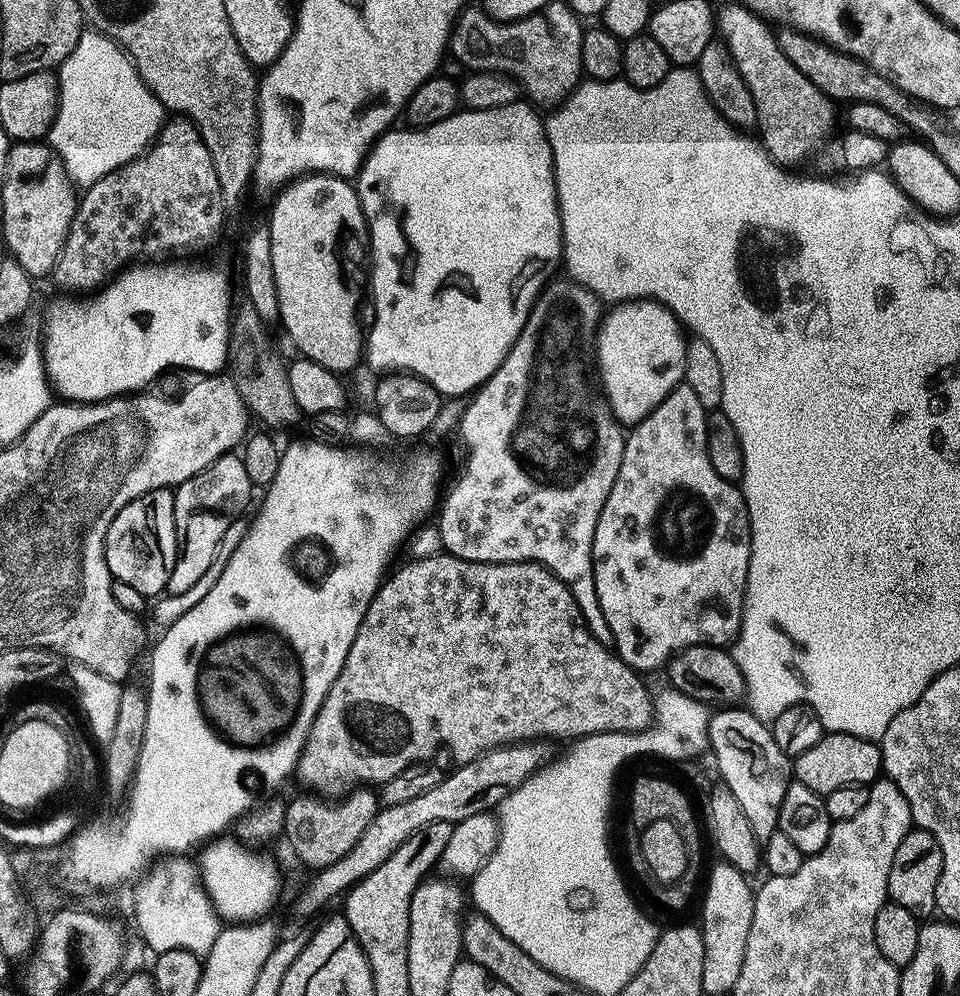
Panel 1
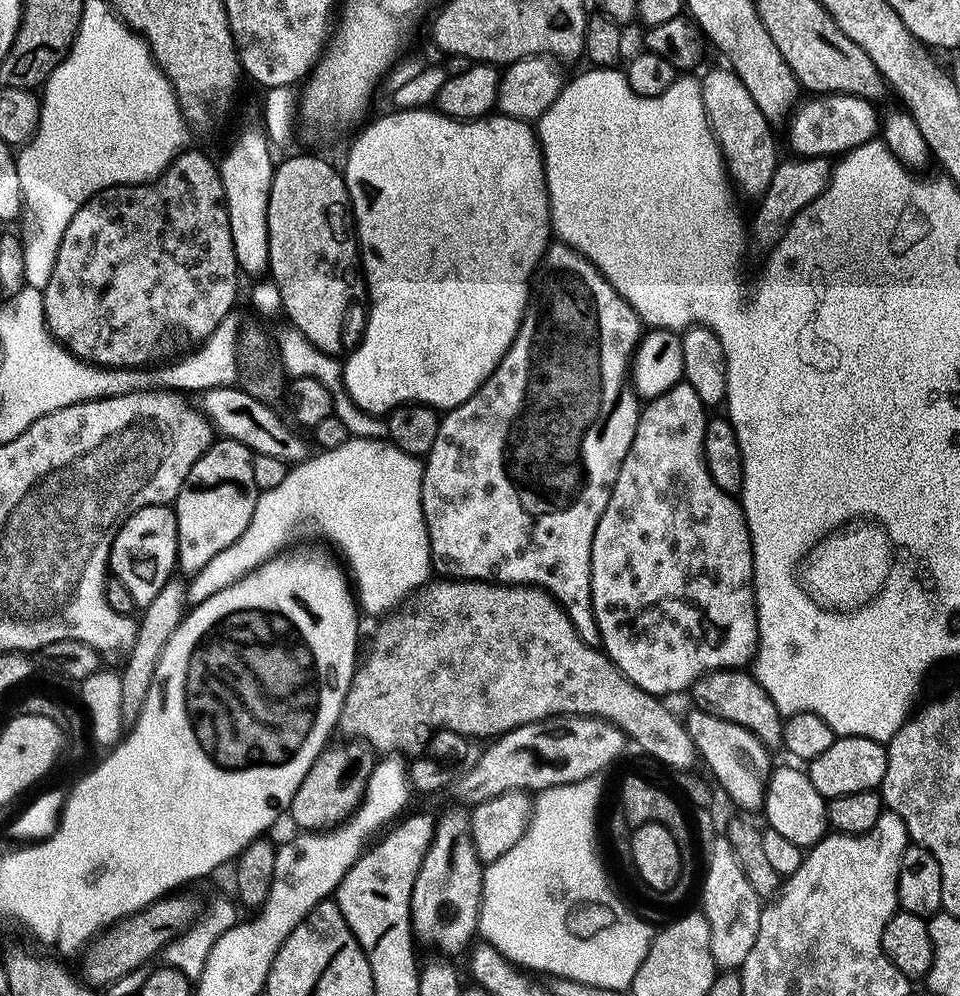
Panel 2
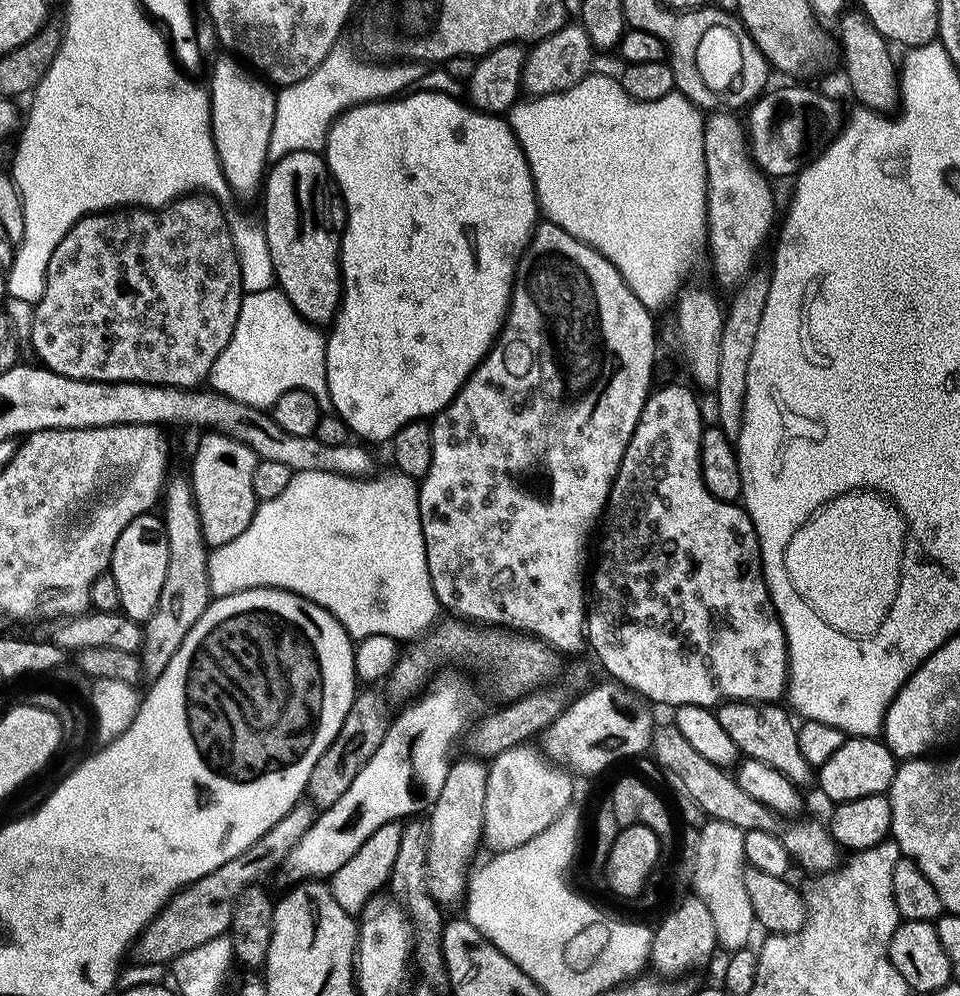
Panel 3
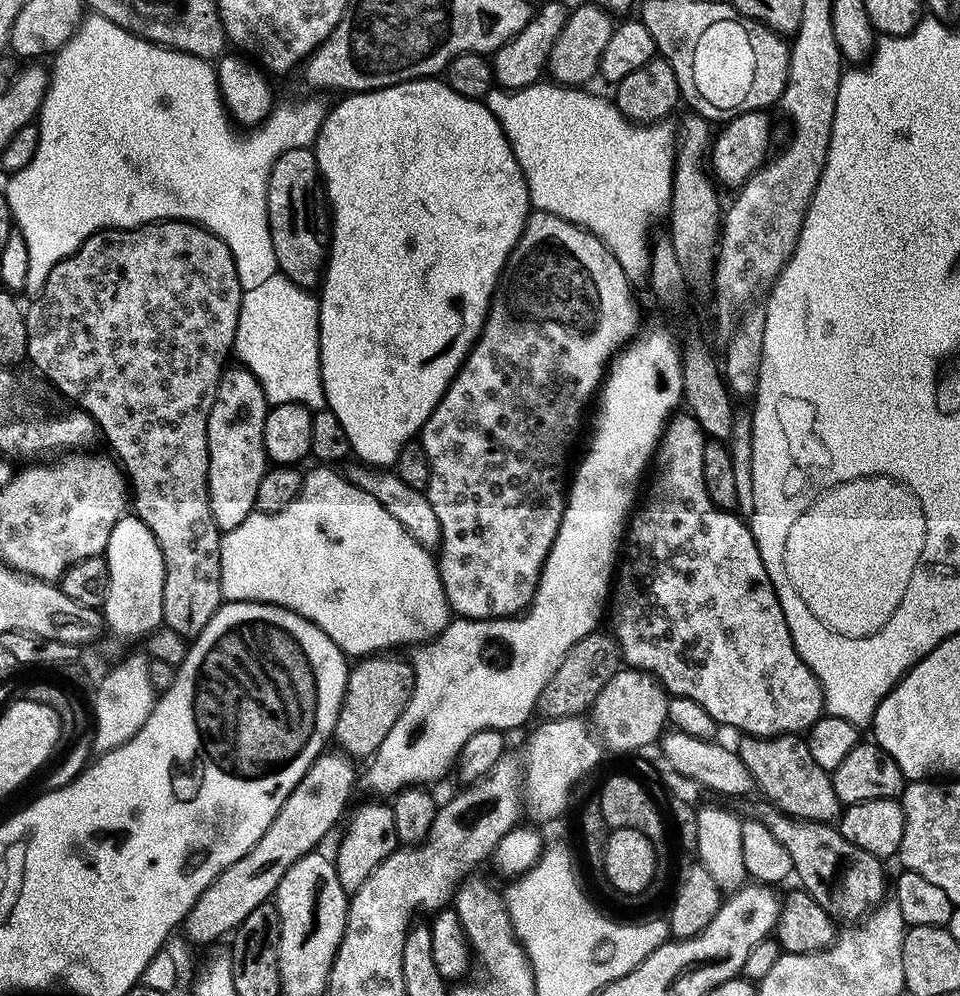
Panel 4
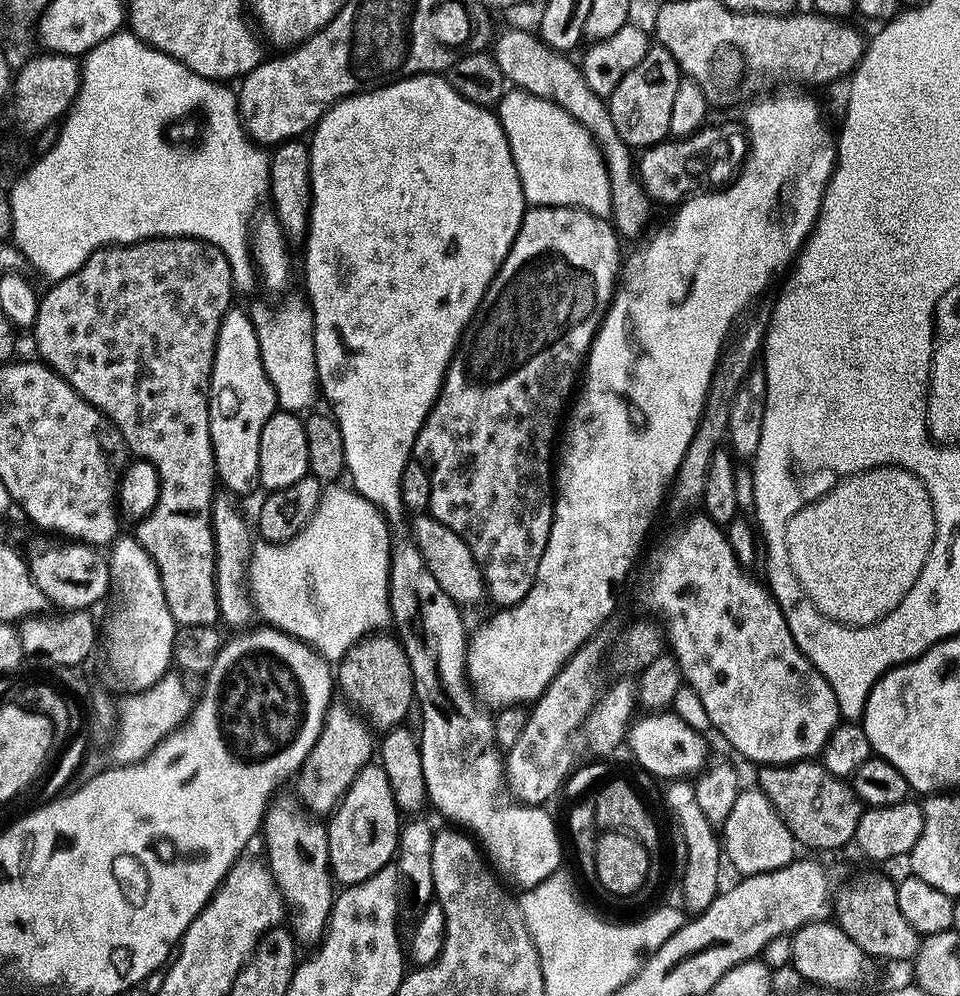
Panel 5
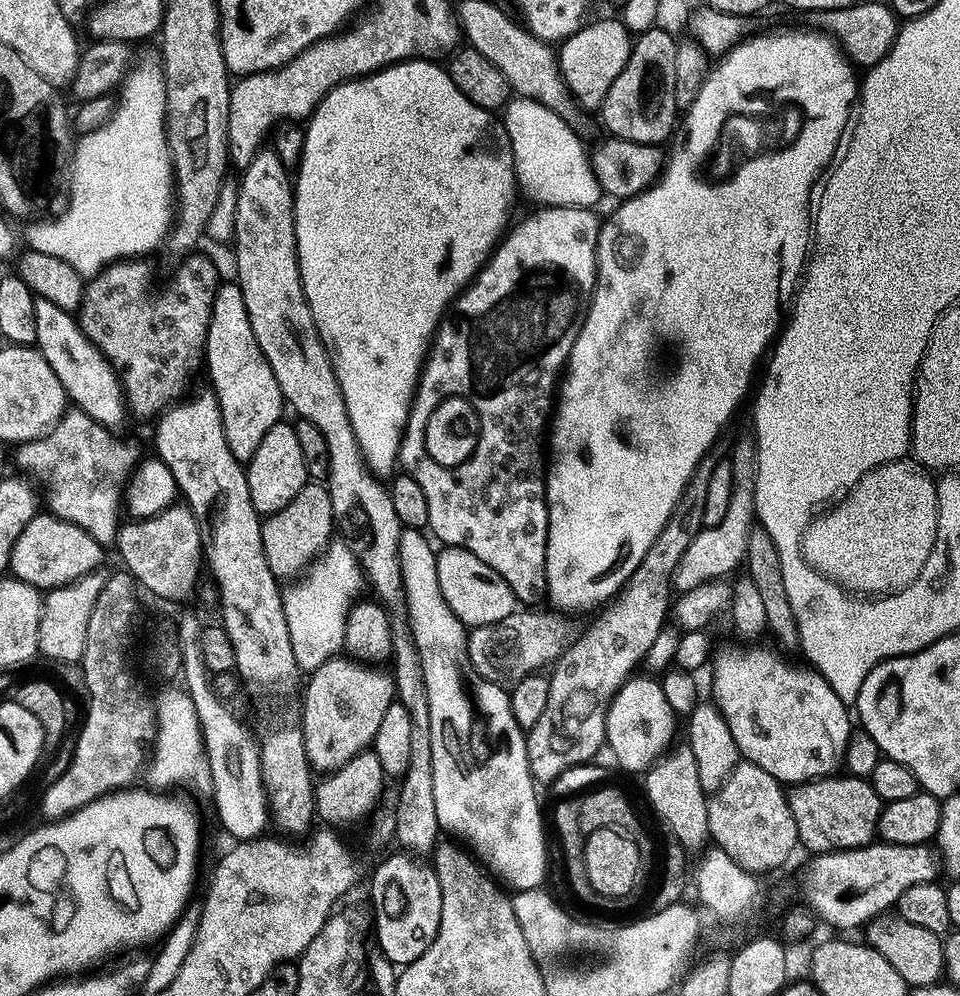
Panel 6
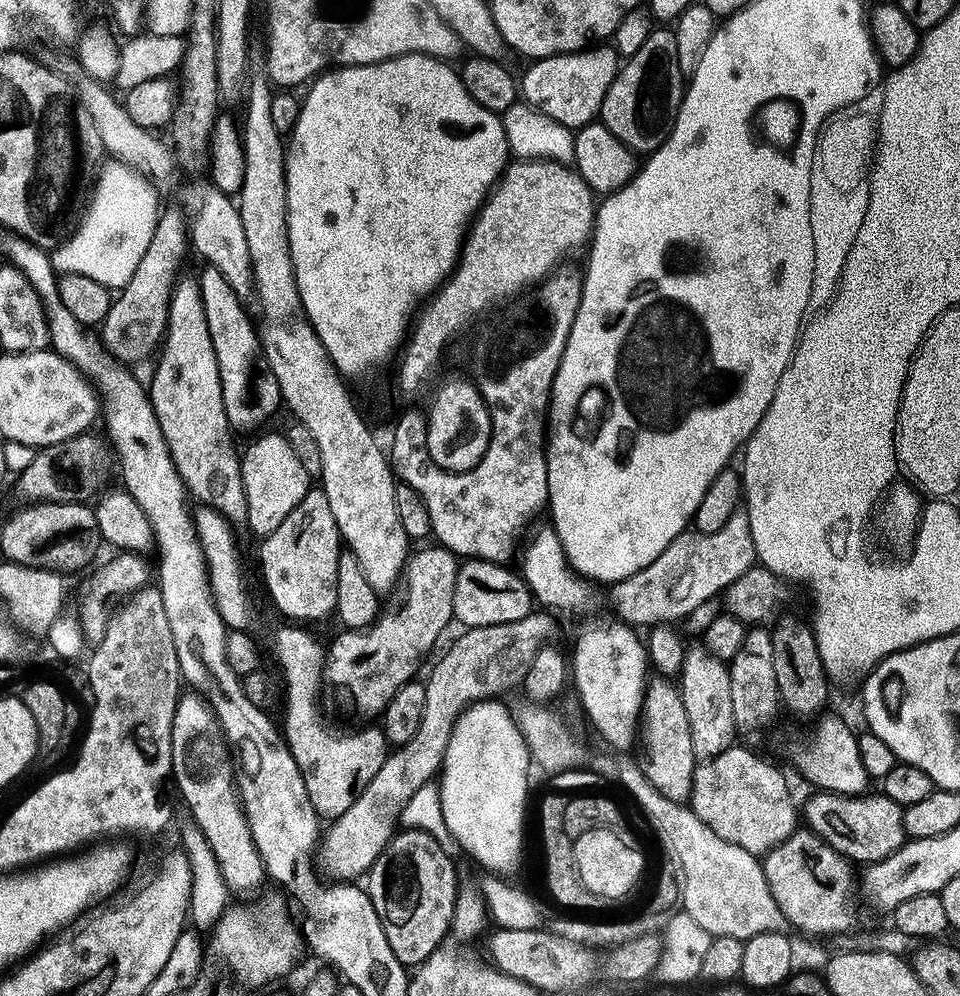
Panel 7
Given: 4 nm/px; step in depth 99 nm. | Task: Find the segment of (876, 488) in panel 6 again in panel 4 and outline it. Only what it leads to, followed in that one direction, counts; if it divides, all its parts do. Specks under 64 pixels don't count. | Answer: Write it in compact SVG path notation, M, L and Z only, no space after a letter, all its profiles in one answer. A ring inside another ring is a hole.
M885 476L848 480L819 493L790 526L783 551L784 572L804 605L832 631L840 636L868 637L880 630L901 604L925 542L925 514L910 489Z

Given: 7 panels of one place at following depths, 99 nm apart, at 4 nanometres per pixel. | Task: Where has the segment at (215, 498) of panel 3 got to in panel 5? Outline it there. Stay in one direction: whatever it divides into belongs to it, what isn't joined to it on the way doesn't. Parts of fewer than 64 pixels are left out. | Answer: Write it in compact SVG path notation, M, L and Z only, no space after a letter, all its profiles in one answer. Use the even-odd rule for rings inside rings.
M229 310L224 315L218 330L208 409L212 453L216 459L219 483L224 483L229 493L241 494L257 487L260 479L258 438L262 438L262 426L266 426L266 418L277 411L278 405L274 386L262 366L252 317L247 311L236 311Z

